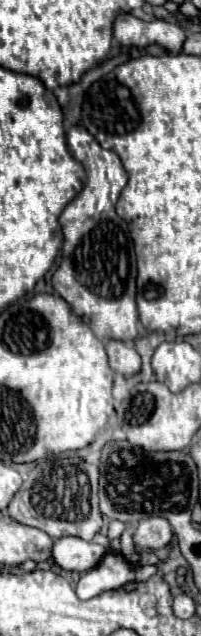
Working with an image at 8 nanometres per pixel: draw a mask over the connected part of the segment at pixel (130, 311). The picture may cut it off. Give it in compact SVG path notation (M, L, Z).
M71 126L67 132L69 152L83 164L87 184L79 196L61 212L59 224L63 230L61 264L53 272L51 284L59 296L71 306L97 338L135 342L151 333L139 321L135 306L135 252L127 224L117 218L115 204L127 184L127 172L115 152L103 152L99 142L83 128Z

